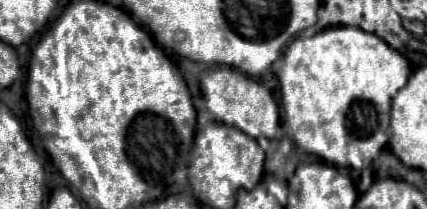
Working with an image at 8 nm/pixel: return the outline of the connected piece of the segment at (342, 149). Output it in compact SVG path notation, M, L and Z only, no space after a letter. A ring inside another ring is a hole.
M326 28L314 36L296 38L284 54L284 66L280 72L284 124L304 152L320 156L336 166L362 170L378 158L380 150L390 140L390 102L394 94L408 82L408 76L410 68L404 58L382 38L360 28Z

